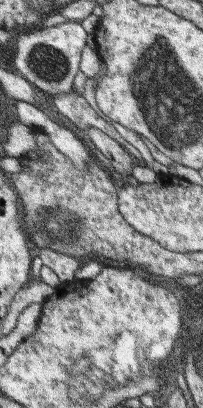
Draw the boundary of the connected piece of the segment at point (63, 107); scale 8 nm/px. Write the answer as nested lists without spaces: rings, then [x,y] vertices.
[[[76,91],[68,94],[56,94],[53,102],[58,108],[58,111],[69,118],[79,128],[84,131],[92,127],[102,129],[116,140],[119,140],[136,158],[142,156],[140,155],[140,150],[138,150],[134,144],[130,144],[130,142],[116,130],[114,124],[110,122],[110,118],[102,116],[98,110],[94,110],[94,106],[82,95],[76,93]]]

